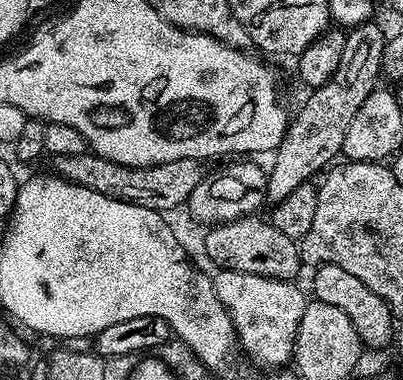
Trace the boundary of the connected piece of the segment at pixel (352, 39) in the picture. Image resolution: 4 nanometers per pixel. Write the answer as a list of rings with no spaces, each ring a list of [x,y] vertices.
[[[370,20],[347,33],[341,67],[333,71],[333,79],[329,79],[329,83],[319,89],[310,90],[306,94],[307,102],[293,113],[283,142],[274,150],[275,162],[271,169],[269,165],[266,170],[268,202],[285,199],[285,195],[290,195],[296,187],[301,187],[301,183],[311,181],[314,173],[322,174],[336,160],[334,157],[338,158],[342,154],[345,131],[349,131],[353,115],[357,115],[361,103],[369,99],[369,95],[381,81],[385,32],[375,24],[374,20]]]

